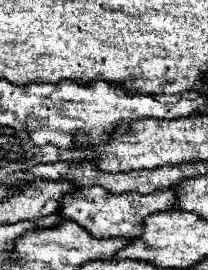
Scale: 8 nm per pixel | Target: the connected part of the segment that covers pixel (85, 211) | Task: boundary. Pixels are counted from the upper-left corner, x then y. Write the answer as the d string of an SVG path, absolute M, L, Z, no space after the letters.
M81 187L79 191L75 191L75 195L67 195L67 199L63 199L63 207L57 213L61 219L79 223L89 235L95 235L99 239L109 239L109 237L133 239L143 233L143 219L147 215L173 209L175 199L177 193L171 189L153 191L149 195L139 195L139 193L111 195L103 187Z

